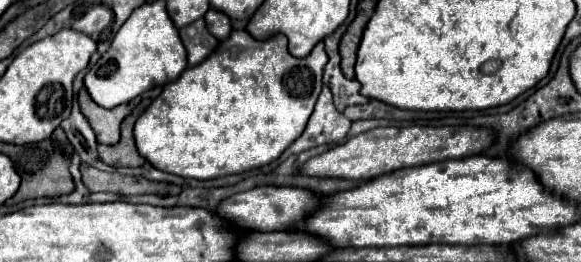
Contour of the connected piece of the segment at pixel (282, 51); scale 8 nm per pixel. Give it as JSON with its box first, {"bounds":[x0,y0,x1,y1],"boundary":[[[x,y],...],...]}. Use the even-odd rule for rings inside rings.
{"bounds":[135,31,327,179],"boundary":[[[233,31],[201,65],[185,69],[179,79],[165,85],[161,95],[145,109],[135,123],[137,151],[155,169],[189,179],[215,179],[267,165],[303,133],[321,93],[325,61],[327,55],[321,41],[307,57],[297,59],[287,51],[285,35],[257,41],[247,31]]]}

